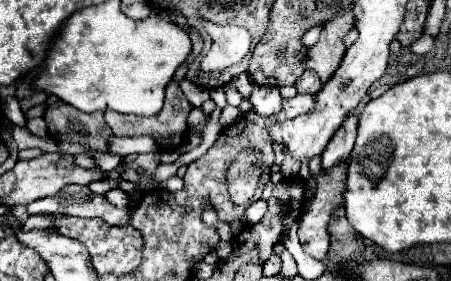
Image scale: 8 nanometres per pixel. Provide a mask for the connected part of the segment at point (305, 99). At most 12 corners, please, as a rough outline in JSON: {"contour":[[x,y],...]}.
{"contour":[[297,94],[283,100],[283,108],[295,114],[313,108],[313,96]]}

